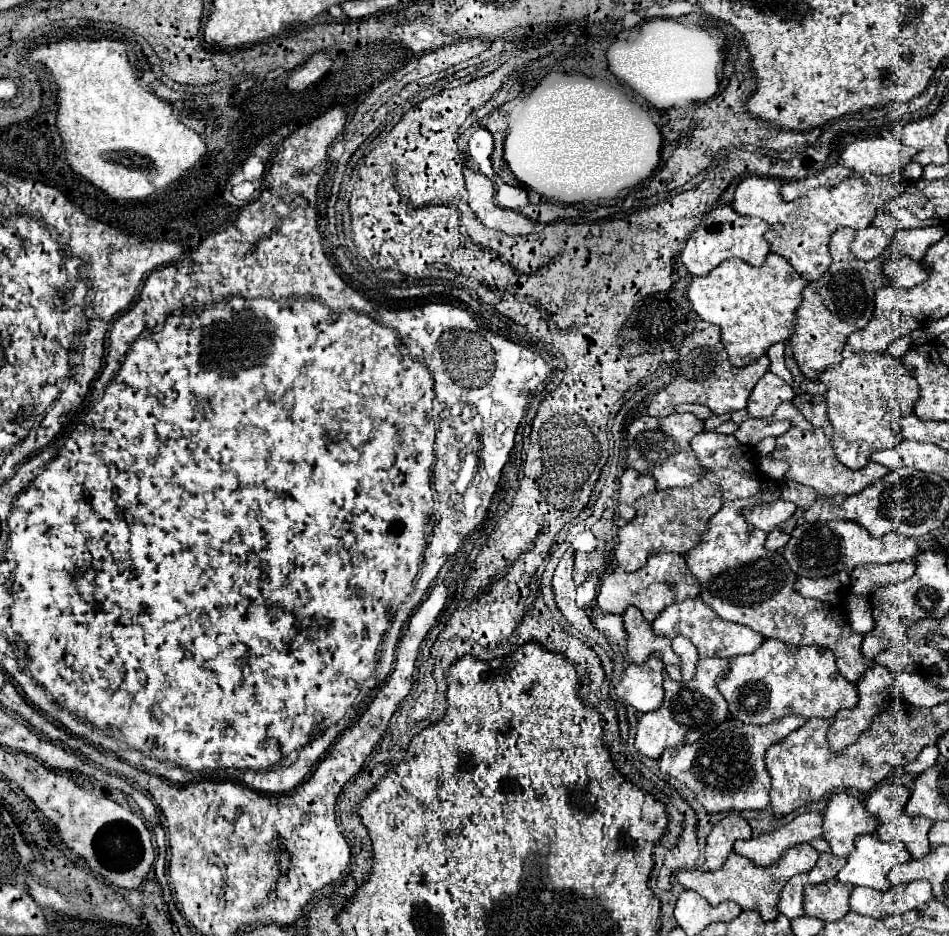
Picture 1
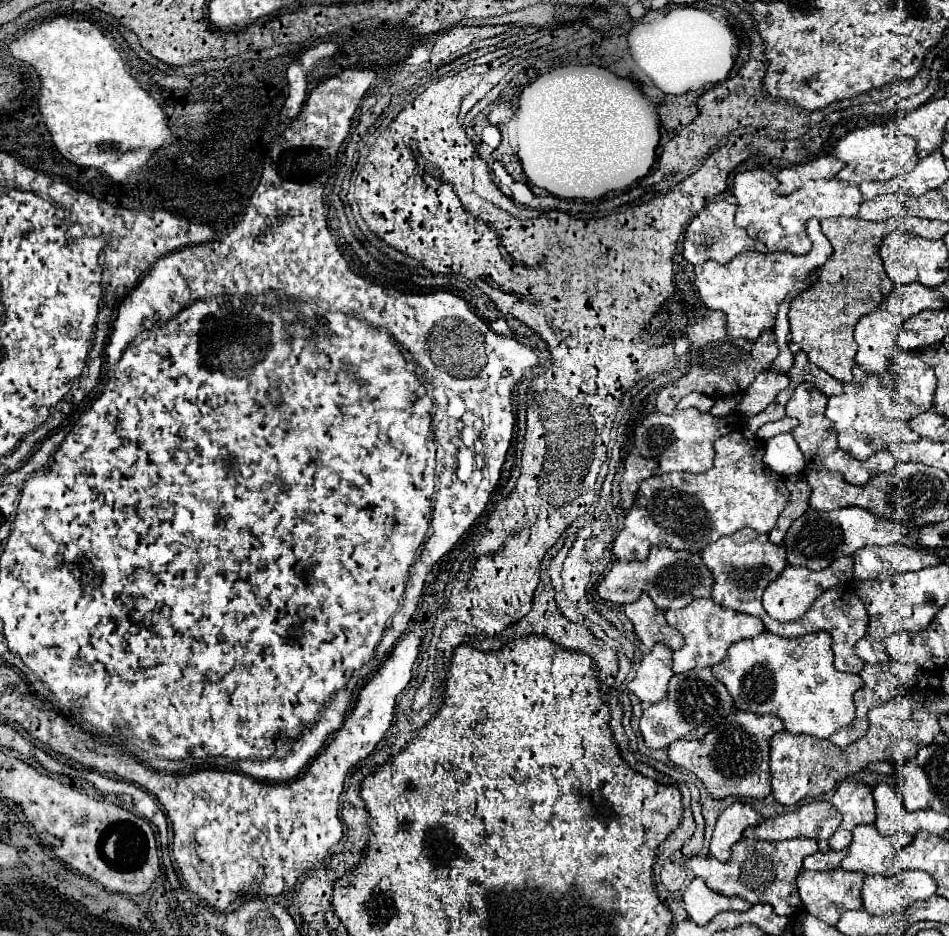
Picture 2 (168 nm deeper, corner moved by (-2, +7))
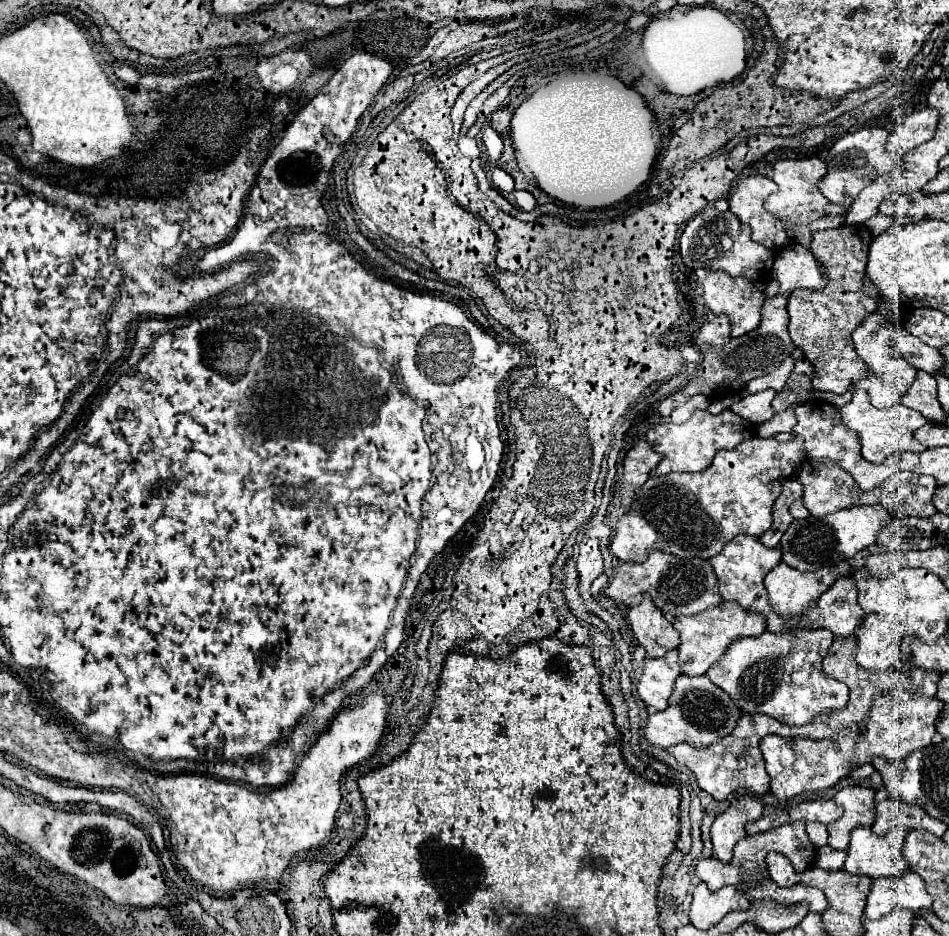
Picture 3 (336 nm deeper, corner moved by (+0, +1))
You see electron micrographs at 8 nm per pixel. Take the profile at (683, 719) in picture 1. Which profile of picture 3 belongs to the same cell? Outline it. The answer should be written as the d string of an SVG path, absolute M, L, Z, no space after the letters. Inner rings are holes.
M679 675L679 679L675 681L675 689L669 697L669 707L665 711L657 711L649 715L645 737L649 739L649 743L661 749L669 749L671 745L677 745L677 743L707 747L727 737L735 729L739 717L741 717L741 711L735 707L731 697L723 689L713 685L705 675L703 677Z

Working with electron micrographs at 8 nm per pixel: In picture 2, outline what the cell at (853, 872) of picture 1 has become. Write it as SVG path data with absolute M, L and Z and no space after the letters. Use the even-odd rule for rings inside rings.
M857 825L853 829L853 843L847 857L841 861L845 871L859 871L865 875L893 875L893 859L901 849L911 845L909 833L881 835L873 825Z

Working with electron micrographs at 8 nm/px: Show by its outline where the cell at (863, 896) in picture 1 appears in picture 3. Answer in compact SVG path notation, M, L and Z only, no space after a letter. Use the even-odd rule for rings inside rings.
M905 871L899 877L875 879L871 893L867 897L865 917L879 919L881 915L887 915L897 909L929 909L931 903L933 899L925 889L923 879L913 871Z

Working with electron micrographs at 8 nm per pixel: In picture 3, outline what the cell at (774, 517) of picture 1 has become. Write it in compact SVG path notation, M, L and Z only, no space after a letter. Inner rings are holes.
M793 435L789 441L777 439L747 439L735 451L717 451L713 463L699 473L667 473L659 477L649 477L635 493L635 501L625 513L611 537L611 551L621 561L645 561L649 549L661 549L665 553L677 555L681 559L711 559L715 557L733 537L745 533L751 537L761 537L773 523L771 509L781 495L781 485L793 477L795 469L807 459L803 449L803 439Z

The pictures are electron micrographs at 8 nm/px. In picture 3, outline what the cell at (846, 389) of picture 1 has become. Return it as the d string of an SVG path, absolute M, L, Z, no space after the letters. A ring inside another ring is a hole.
M861 389L853 391L853 399L841 407L841 419L847 427L855 429L859 433L861 439L861 455L871 461L871 463L881 463L885 457L889 457L895 451L925 451L927 447L921 445L919 441L915 441L913 431L919 429L921 425L925 425L927 421L923 419L921 413L907 409L905 405L895 405L889 409L875 409L869 403L869 397L863 395Z

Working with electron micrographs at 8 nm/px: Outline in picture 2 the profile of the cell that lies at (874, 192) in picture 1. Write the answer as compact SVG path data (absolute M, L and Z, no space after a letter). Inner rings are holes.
M765 169L739 173L733 185L733 195L737 199L735 223L743 227L749 237L765 243L769 251L791 251L795 255L809 253L813 243L809 241L805 227L811 217L817 217L819 221L827 217L853 217L859 213L859 207L863 203L859 187L839 179L811 181L791 195L779 195L777 187L779 181Z

